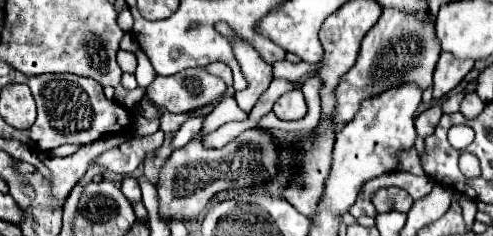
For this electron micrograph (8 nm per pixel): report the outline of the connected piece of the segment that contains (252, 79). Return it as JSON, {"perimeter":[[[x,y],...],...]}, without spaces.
{"perimeter":[[[233,39],[233,51],[235,51],[241,71],[249,83],[249,87],[245,91],[237,93],[235,99],[243,111],[249,111],[255,105],[255,99],[259,99],[259,95],[273,81],[271,65],[265,63],[261,59],[261,55],[257,55],[257,51],[253,51],[253,47],[249,47],[249,43],[241,43],[241,39]]]}

